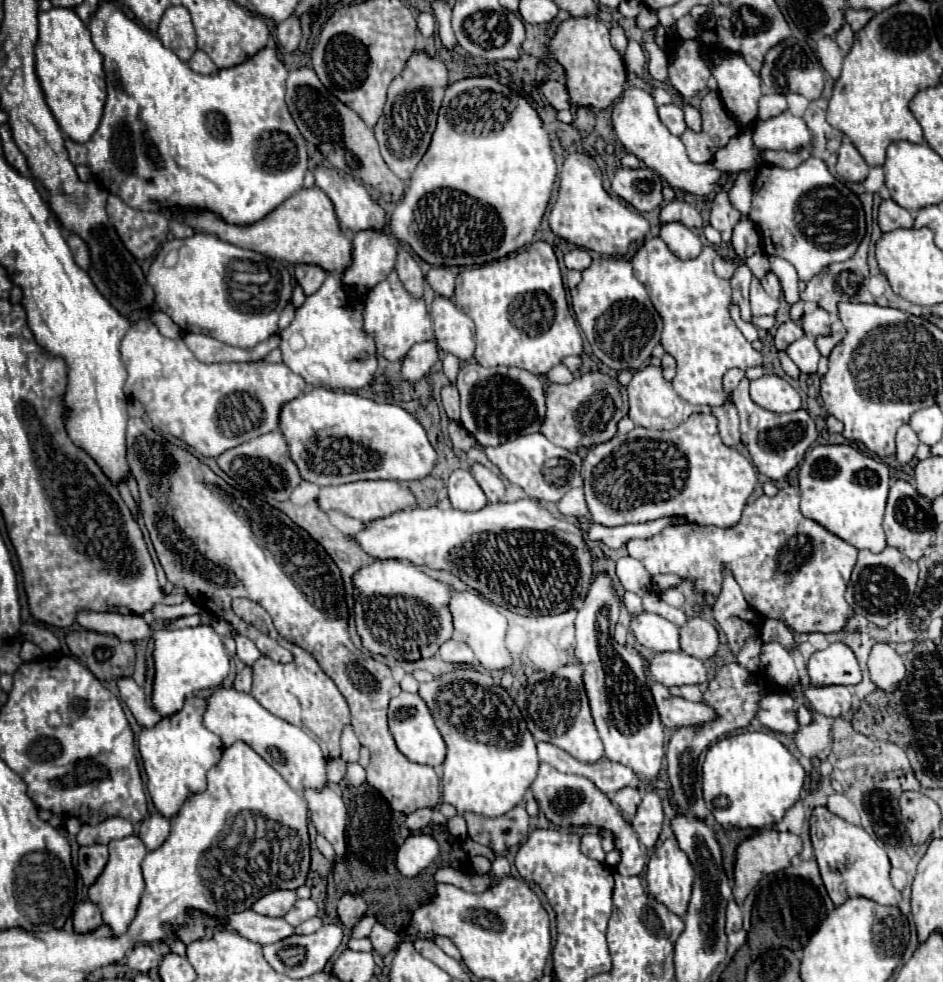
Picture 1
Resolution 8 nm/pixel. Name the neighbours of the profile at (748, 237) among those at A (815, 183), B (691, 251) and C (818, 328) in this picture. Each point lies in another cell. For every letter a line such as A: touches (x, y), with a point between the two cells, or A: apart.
A: touches (758, 231)
B: apart
C: apart

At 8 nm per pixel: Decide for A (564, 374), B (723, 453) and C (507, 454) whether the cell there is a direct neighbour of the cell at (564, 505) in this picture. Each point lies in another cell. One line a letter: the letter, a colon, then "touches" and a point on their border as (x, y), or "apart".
A: apart
B: touches (586, 502)
C: touches (568, 491)

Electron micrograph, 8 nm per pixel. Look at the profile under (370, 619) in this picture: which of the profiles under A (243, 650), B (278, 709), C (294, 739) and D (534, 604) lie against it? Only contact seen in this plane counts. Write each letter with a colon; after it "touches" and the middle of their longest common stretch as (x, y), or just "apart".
A: apart
B: apart
C: apart
D: touches (401, 560)

